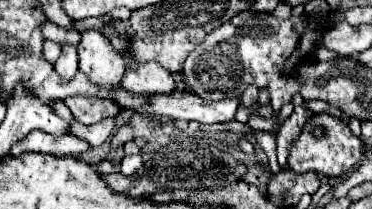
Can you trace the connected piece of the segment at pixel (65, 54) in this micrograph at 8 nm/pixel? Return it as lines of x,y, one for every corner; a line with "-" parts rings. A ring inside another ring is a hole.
64,45
62,47
62,55
60,59
54,63
58,75
62,81
70,81
74,79
74,75
78,73
78,51
70,45

